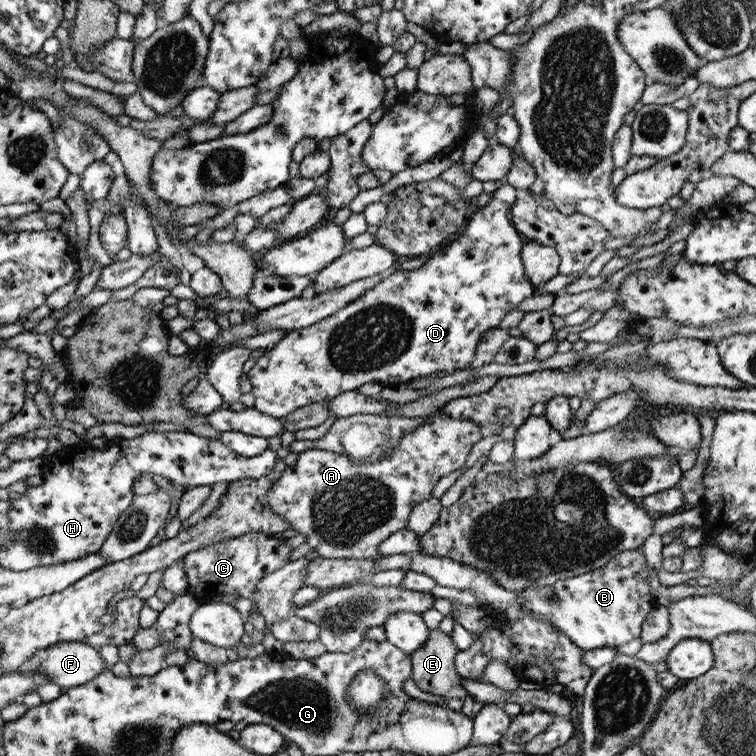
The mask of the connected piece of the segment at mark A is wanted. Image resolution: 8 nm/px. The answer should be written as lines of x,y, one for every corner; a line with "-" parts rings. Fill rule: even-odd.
438,410
425,417
427,417
428,420
423,424
416,426
413,430
407,431
407,434
399,439
398,446
391,449
391,451
383,457
383,460
370,462
369,465
363,463
354,464
350,459
347,459
345,455
334,454
333,452
327,452
327,450
308,449
299,453
293,465
285,465
284,469
281,471
280,477
273,483
271,490
266,494
266,499
270,506
269,510
273,511
276,515
279,515
282,519
285,519
290,524
289,530
295,530
295,532
303,534
303,536
307,538
306,542
311,547
311,550
317,552
321,559
379,559
380,556
377,552
378,544
388,536
391,536
391,533
406,527
406,522
408,521
407,517
410,515
413,506
427,500
431,496
432,488
441,476
445,476
446,474
449,474
449,472
461,468
472,446
485,434
480,426
471,422
468,418
451,418
446,414
440,414

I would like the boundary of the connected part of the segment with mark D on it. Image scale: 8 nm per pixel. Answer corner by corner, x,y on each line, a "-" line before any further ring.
503,181
502,185
491,192
490,195
492,195
491,200
487,202
484,207
481,207
469,216
462,234
447,246
436,250
432,256
422,262
422,265
417,269
404,270
395,267
394,273
386,276
370,289
364,290
361,296
351,299
351,302
349,302
347,306
341,308
341,310
337,310
335,314
331,314
331,316
325,317
323,320
315,322
315,324
307,326
303,330
298,329
286,332
284,338
275,344
275,346
267,351
265,350
247,373
251,384
251,394
254,396
254,405
251,408
263,411
263,414
271,415
273,418
283,419
286,414
293,412
296,408
307,406
307,404
311,404
311,402
319,402
319,400
323,400
323,398
333,398
333,396
343,391
356,390
361,385
368,382
378,382
383,385
395,385
397,383
406,384
407,382
413,382
414,379
432,375
435,372
451,375
454,371
463,371
466,366
469,366
469,363
473,361
473,355
475,355
475,349
477,349
477,343
479,343
481,335
487,333
487,330
498,327
501,318
510,312
513,307
517,306
517,303
527,297
531,297
535,290
532,284
527,280
520,257
520,250
525,244
525,241
515,228
513,228
508,217
510,206
514,203
518,192

